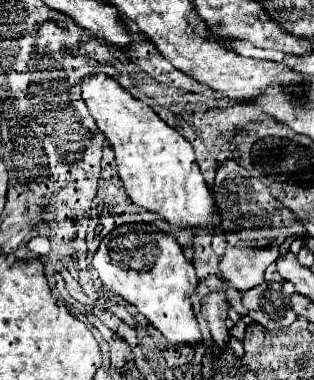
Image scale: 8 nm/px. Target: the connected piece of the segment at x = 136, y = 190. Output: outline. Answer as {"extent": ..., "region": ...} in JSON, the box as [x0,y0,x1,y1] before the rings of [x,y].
{"extent":[82,73,222,229],"region":[[[92,73],[82,79],[82,99],[116,153],[118,175],[132,203],[160,215],[170,225],[184,229],[220,227],[222,217],[210,187],[198,169],[190,141],[104,73]]]}

